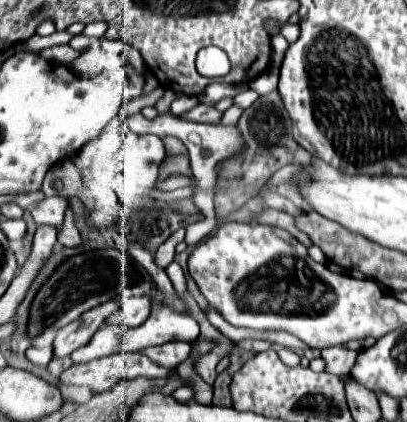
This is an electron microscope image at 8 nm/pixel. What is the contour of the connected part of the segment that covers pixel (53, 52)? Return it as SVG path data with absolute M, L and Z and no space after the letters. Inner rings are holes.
M53 45L49 49L43 49L39 51L39 55L51 63L57 63L57 65L69 65L71 61L75 61L81 53L71 49L69 45Z

